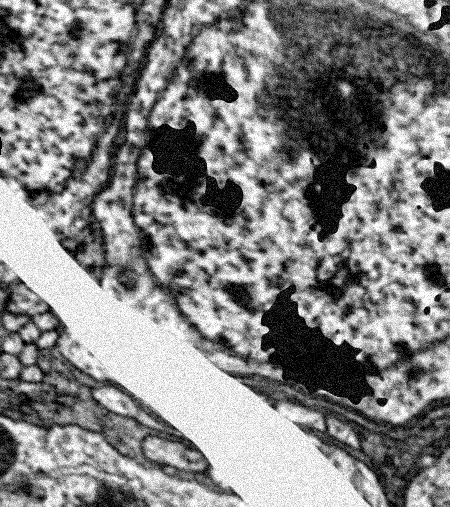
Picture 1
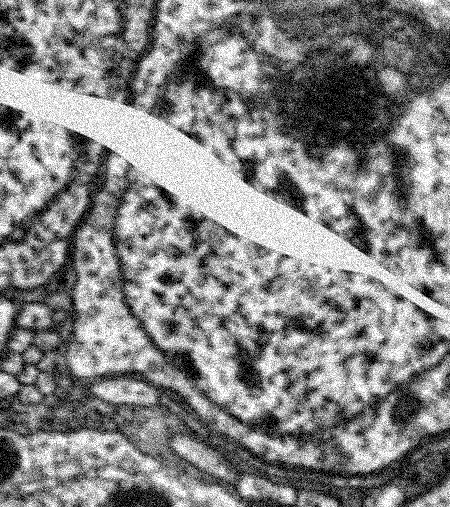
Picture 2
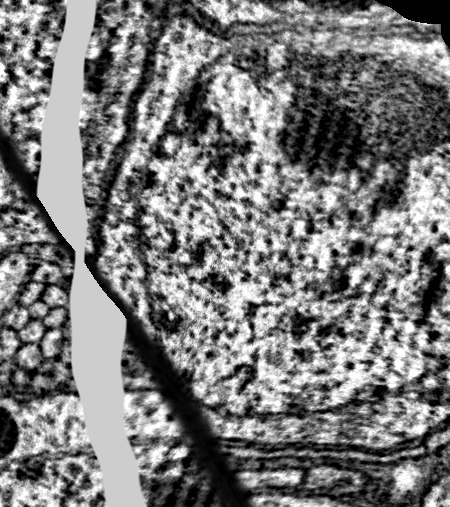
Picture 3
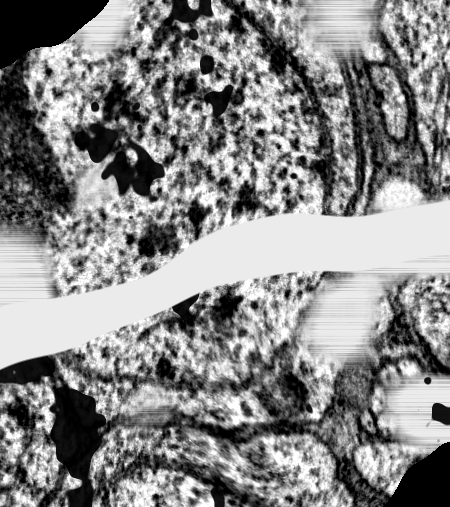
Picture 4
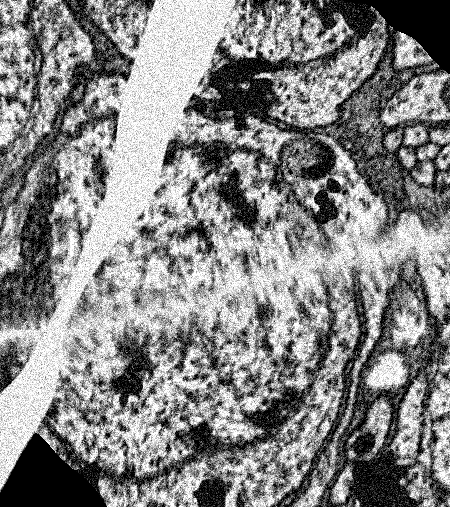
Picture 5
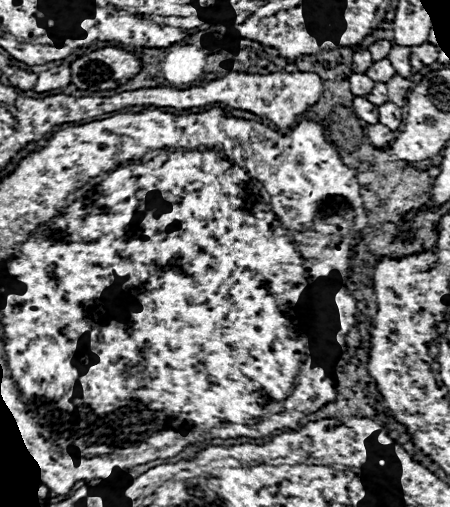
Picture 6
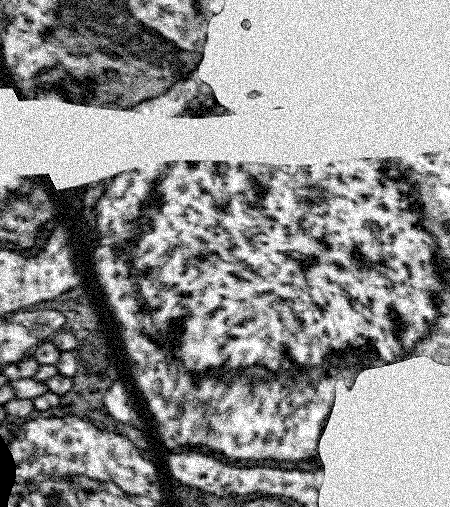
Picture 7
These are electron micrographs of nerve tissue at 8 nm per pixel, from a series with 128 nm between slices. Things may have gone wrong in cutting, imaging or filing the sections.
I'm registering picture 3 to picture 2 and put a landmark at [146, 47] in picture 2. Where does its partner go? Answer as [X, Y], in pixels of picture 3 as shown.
[143, 78]

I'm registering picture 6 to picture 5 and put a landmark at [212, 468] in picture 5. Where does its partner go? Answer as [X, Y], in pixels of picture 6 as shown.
[24, 210]

